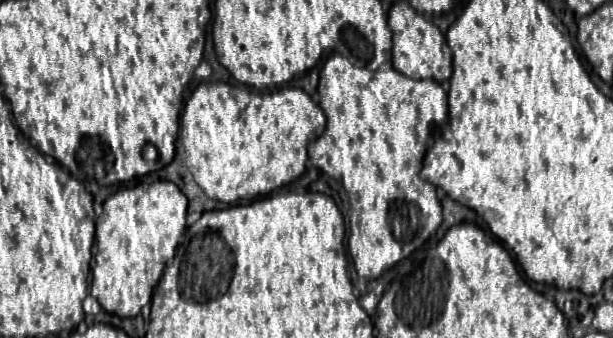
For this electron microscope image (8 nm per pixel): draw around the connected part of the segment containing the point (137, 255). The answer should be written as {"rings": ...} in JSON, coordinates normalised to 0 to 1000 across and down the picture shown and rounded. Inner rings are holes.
{"rings":[[[230,538],[214,556],[194,562],[178,580],[168,604],[168,633],[158,645],[158,751],[155,751],[155,799],[148,828],[148,876],[162,888],[162,899],[191,935],[227,935],[230,911],[246,893],[250,852],[263,828],[269,793],[282,775],[292,710],[302,686],[305,657],[305,586],[282,538]]]}

